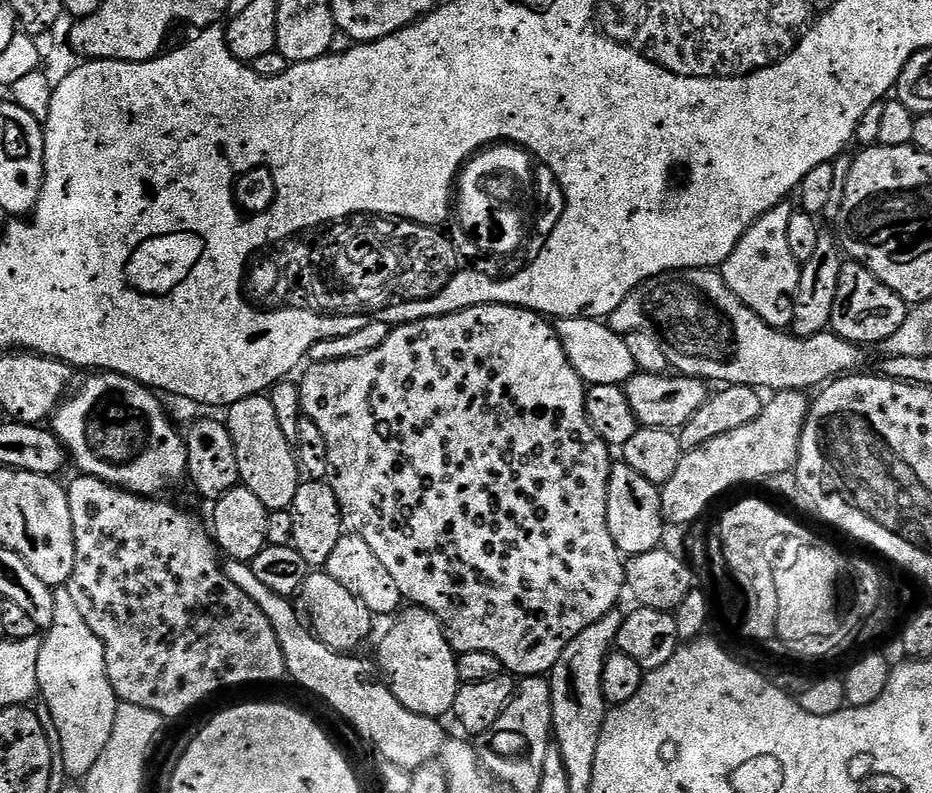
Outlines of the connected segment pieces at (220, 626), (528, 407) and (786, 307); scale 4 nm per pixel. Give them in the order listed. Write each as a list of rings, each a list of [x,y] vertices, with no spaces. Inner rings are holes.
[[[76,474],[72,481],[67,481],[66,491],[70,502],[70,522],[74,526],[76,547],[74,574],[66,586],[82,613],[82,618],[86,618],[86,626],[90,626],[90,630],[94,630],[94,634],[98,634],[102,642],[106,654],[106,674],[110,678],[110,686],[117,701],[142,706],[146,710],[154,710],[154,714],[171,718],[186,715],[195,704],[202,703],[207,696],[212,696],[223,688],[236,688],[239,684],[268,684],[271,680],[285,679],[282,646],[278,646],[278,634],[274,634],[270,618],[266,618],[260,607],[250,602],[250,598],[246,598],[246,594],[224,573],[221,561],[216,561],[218,549],[205,525],[203,528],[186,509],[164,500],[168,498],[138,496],[134,492],[127,492],[125,488],[117,488],[115,484],[107,484],[105,480],[93,476]]]
[[[479,304],[473,308],[464,308],[460,312],[451,312],[448,316],[431,316],[425,320],[412,320],[408,324],[395,325],[389,331],[386,342],[382,342],[382,346],[378,346],[378,350],[370,350],[370,354],[362,354],[358,358],[342,358],[338,362],[312,364],[309,369],[309,372],[304,377],[299,377],[298,380],[300,410],[303,415],[310,417],[318,425],[318,430],[322,430],[322,434],[326,434],[326,450],[330,458],[327,483],[331,484],[334,490],[334,498],[338,498],[340,517],[344,519],[345,529],[358,534],[370,545],[370,550],[374,550],[374,555],[385,564],[386,570],[390,570],[390,575],[394,577],[394,583],[398,585],[401,597],[409,605],[425,608],[430,614],[434,614],[434,618],[438,618],[438,622],[444,628],[444,637],[448,639],[453,650],[457,653],[494,654],[494,658],[498,658],[501,669],[516,678],[544,676],[551,673],[558,658],[562,658],[562,650],[566,650],[566,646],[570,646],[570,642],[574,638],[578,638],[578,634],[582,634],[582,630],[586,630],[586,626],[594,626],[594,622],[598,622],[606,614],[610,614],[619,605],[616,603],[619,602],[620,595],[624,596],[626,592],[624,577],[626,560],[618,550],[618,546],[614,546],[614,538],[610,538],[610,530],[606,522],[606,494],[608,493],[610,470],[614,463],[613,453],[608,445],[602,442],[602,438],[598,438],[598,434],[594,434],[594,430],[590,426],[590,418],[586,414],[584,379],[576,373],[574,366],[570,366],[570,362],[566,358],[566,350],[562,350],[562,342],[558,338],[555,327],[541,313],[532,312],[528,308],[516,308],[512,304]]]
[[[785,202],[774,206],[763,218],[756,220],[750,230],[738,242],[738,246],[722,265],[722,275],[726,286],[758,318],[762,318],[772,328],[787,329],[794,314],[794,294],[798,290],[801,265],[790,254],[786,226],[790,226],[793,205]]]

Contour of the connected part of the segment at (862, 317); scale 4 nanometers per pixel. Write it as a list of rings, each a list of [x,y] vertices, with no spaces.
[[[845,262],[838,274],[838,290],[834,297],[830,328],[837,336],[852,344],[878,346],[902,330],[902,322],[906,322],[909,311],[910,305],[901,296],[894,294],[894,290],[890,290],[890,286],[879,280],[866,265]]]

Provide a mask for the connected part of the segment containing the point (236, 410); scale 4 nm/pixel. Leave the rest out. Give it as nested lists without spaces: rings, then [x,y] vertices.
[[[267,395],[247,396],[234,402],[227,409],[226,423],[234,438],[234,454],[238,454],[238,474],[240,484],[249,488],[266,506],[269,512],[287,512],[294,502],[294,494],[298,494],[302,483],[302,469],[297,461],[294,446],[282,434],[282,426],[278,426],[278,414],[274,414],[274,406]]]

